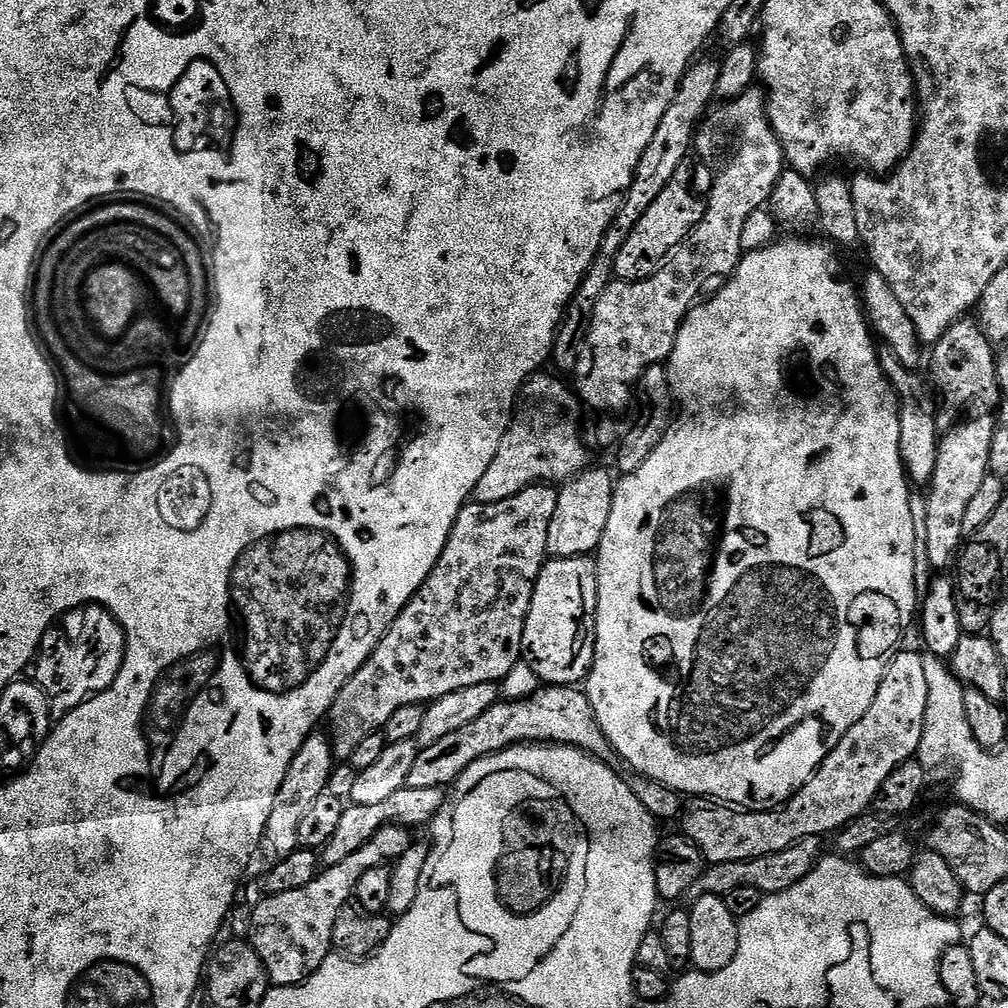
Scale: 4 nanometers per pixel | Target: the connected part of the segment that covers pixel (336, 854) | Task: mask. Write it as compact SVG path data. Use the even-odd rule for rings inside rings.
M406 786L402 790L390 794L390 798L375 803L374 806L349 803L344 809L341 820L338 821L338 826L334 829L330 842L324 844L318 859L324 868L338 866L343 860L350 858L350 854L354 854L354 850L366 846L366 842L370 842L372 835L388 824L402 824L409 830L417 830L416 828L422 827L423 824L424 827L431 825L432 820L442 810L445 803L445 789L434 786L418 790Z

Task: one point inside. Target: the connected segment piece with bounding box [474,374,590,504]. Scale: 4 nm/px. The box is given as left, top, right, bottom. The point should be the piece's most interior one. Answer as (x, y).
(543, 444)

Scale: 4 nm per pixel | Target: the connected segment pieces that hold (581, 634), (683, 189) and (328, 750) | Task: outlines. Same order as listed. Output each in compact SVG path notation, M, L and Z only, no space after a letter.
M592 556L545 559L536 579L526 626L522 634L522 660L545 685L583 685L596 649L596 561Z
M673 182L654 198L650 210L634 226L630 238L618 250L618 258L614 262L614 276L616 280L645 280L656 273L657 270L671 257L672 253L683 244L692 231L702 222L704 217L705 201L700 200L681 182Z
M317 730L302 742L298 754L290 762L290 770L286 770L286 778L278 790L278 798L274 798L274 810L270 810L270 818L266 822L264 844L273 852L273 857L289 856L300 848L298 842L298 826L306 810L314 806L314 798L328 791L328 779L334 767L332 742L323 731Z

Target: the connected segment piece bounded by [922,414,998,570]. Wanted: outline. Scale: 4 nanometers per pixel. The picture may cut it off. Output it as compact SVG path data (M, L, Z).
M988 414L973 415L976 416L973 420L965 419L939 437L937 461L926 488L928 501L924 504L924 520L922 516L922 552L928 555L929 562L936 570L947 569L944 567L955 561L966 536L966 509L990 474L990 446L998 424L991 415L984 415Z

